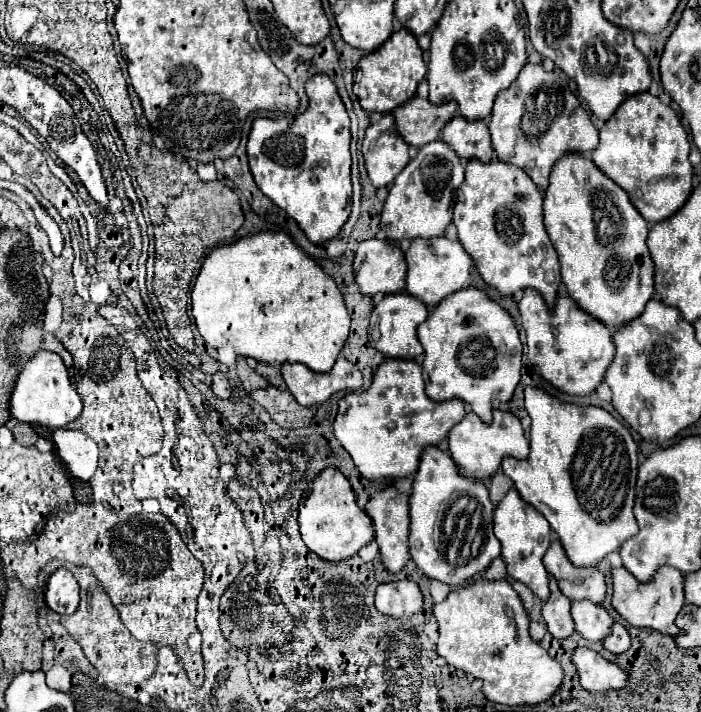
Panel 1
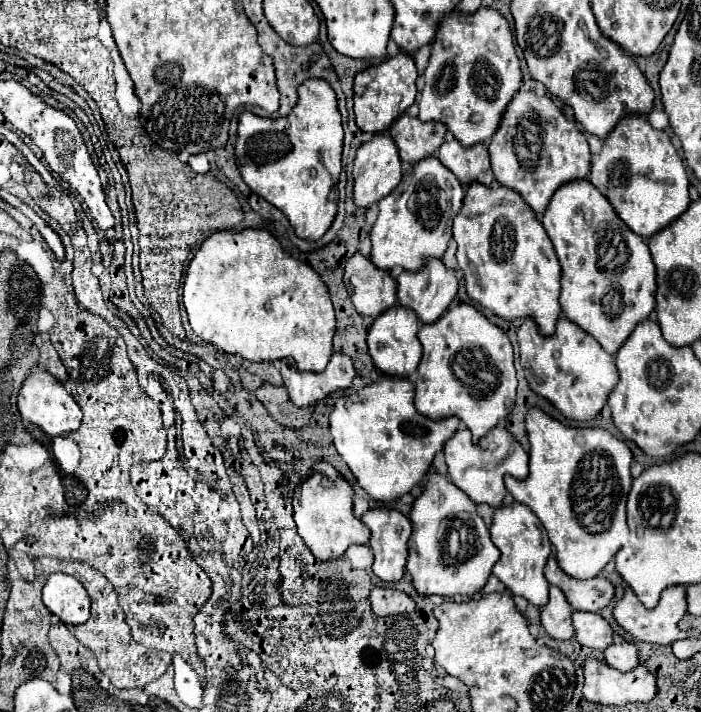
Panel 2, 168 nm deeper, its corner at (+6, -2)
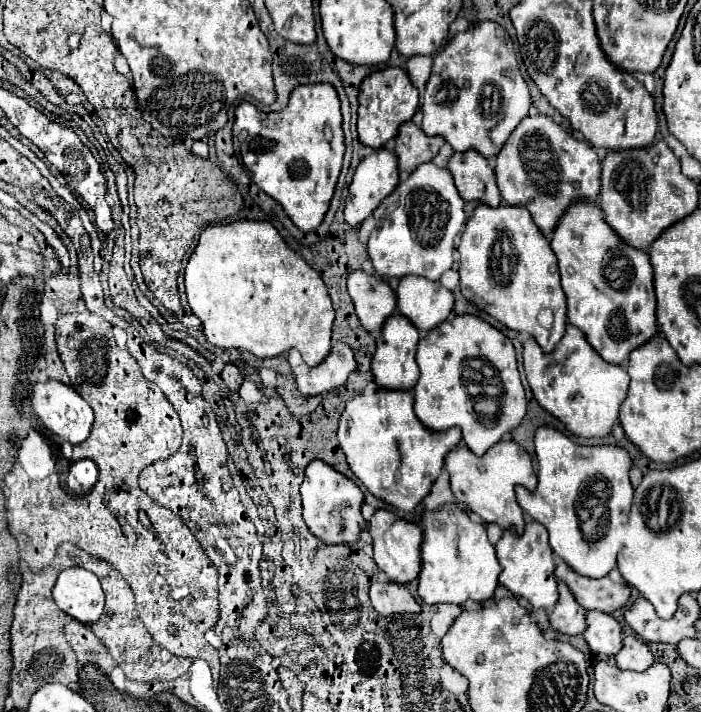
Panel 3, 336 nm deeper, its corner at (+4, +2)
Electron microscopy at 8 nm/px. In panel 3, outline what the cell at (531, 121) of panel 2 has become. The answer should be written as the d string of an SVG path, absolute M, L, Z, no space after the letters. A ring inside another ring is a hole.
M528 116L516 126L496 158L496 180L502 202L524 206L540 232L550 238L570 204L578 200L596 202L600 194L602 164L592 146L562 130L550 116Z

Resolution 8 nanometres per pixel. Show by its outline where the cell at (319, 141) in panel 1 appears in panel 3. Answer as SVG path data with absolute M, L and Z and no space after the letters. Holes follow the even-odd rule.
M312 84L312 86L296 86L290 94L290 102L286 108L278 112L260 112L254 104L242 102L236 108L234 122L234 148L240 152L242 164L248 170L252 182L264 190L268 196L276 198L282 204L284 212L292 218L292 222L302 230L310 232L320 226L324 214L330 206L330 198L334 194L334 186L342 168L344 156L344 132L342 132L342 112L340 100L334 86L328 84Z

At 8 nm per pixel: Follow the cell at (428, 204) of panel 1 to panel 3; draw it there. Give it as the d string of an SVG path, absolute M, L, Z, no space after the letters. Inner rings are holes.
M432 162L418 166L398 188L374 210L376 228L368 240L368 258L380 278L422 276L432 282L454 266L454 238L462 232L466 214L464 200L456 194L448 170Z

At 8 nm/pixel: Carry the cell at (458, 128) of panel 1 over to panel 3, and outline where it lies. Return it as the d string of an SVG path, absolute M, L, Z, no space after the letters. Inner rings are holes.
M472 150L464 154L452 154L450 172L454 176L454 184L464 202L476 202L486 206L500 206L500 192L496 186L494 170L488 166L482 154Z

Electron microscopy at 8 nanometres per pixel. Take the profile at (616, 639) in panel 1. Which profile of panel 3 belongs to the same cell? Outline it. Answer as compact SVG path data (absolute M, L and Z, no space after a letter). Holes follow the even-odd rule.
M626 636L624 648L620 654L616 654L616 666L620 670L634 670L644 672L654 664L654 656L648 648L648 644L638 636Z

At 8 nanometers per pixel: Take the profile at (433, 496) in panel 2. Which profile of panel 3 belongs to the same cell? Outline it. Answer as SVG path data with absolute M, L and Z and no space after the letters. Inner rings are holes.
M454 504L442 506L438 512L424 512L422 572L418 594L426 604L458 604L466 600L484 602L494 596L498 574L502 572L494 546L488 542L486 528L470 520L470 516Z

